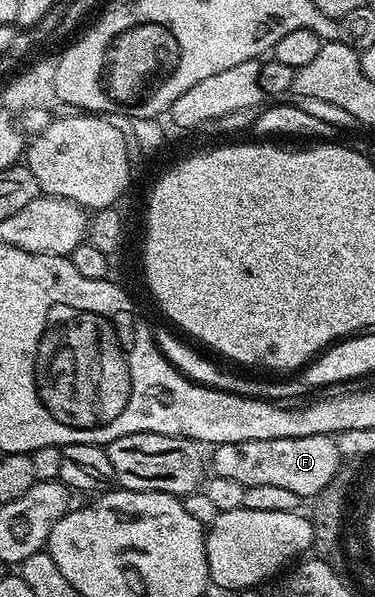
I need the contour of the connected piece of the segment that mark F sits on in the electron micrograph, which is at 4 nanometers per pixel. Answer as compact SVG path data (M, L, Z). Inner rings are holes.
M312 434L308 438L260 438L252 442L228 442L227 444L217 445L209 453L208 464L212 469L213 475L220 478L232 478L232 482L240 482L245 488L252 486L281 486L283 490L292 490L300 498L313 498L332 482L334 475L340 471L344 464L344 457L338 449L338 441L334 436L324 434Z

